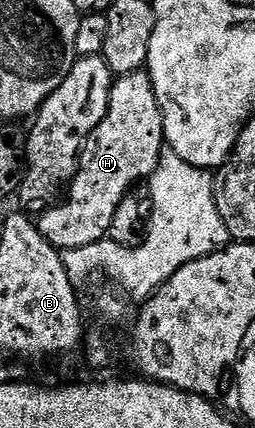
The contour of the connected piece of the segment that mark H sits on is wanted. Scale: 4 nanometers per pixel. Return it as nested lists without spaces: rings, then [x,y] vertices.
[[[141,69],[115,77],[108,112],[82,147],[78,171],[69,183],[64,201],[51,206],[37,219],[39,231],[48,244],[65,252],[103,241],[110,233],[116,208],[133,191],[130,189],[141,178],[146,180],[153,175],[165,140],[160,104],[149,73]]]

